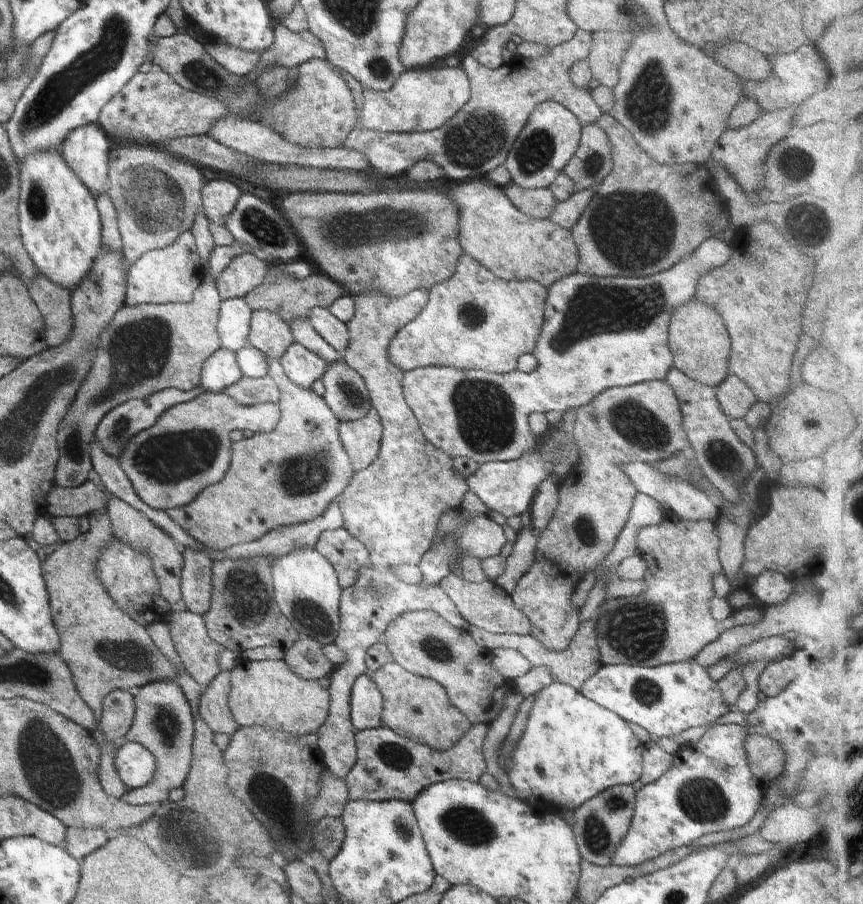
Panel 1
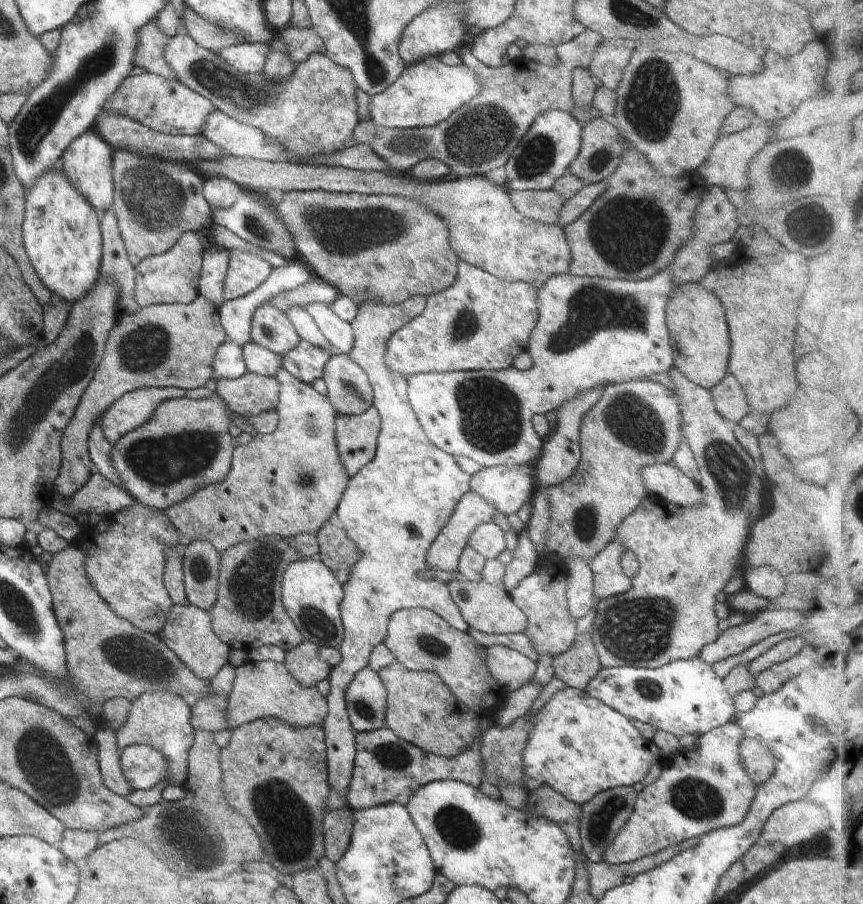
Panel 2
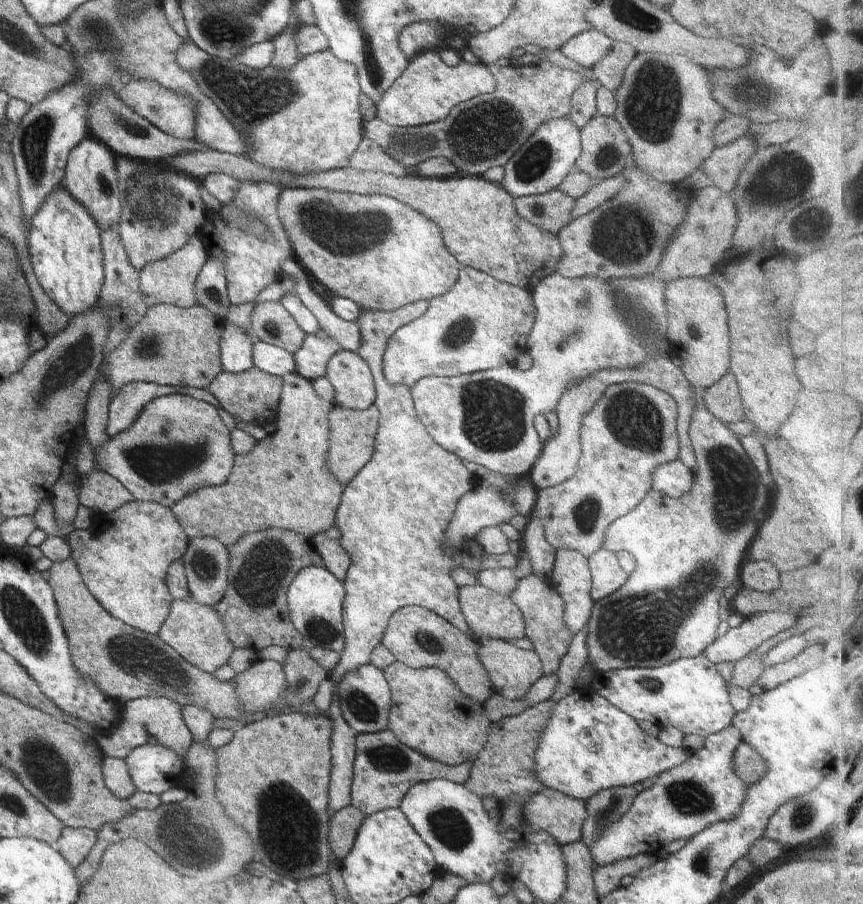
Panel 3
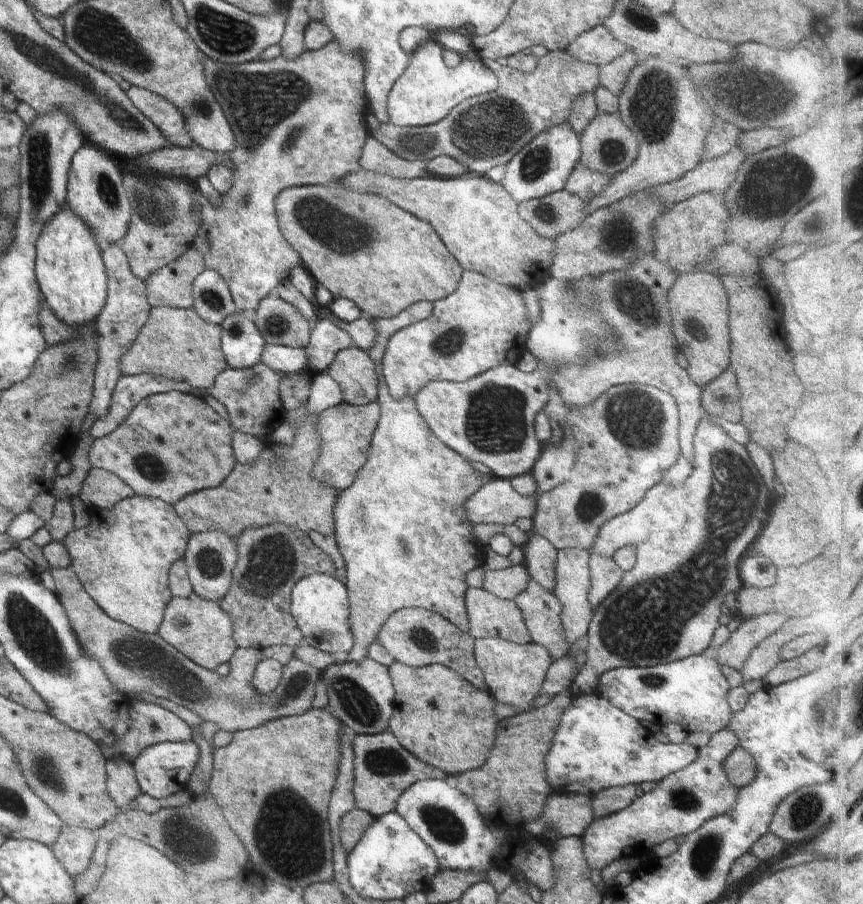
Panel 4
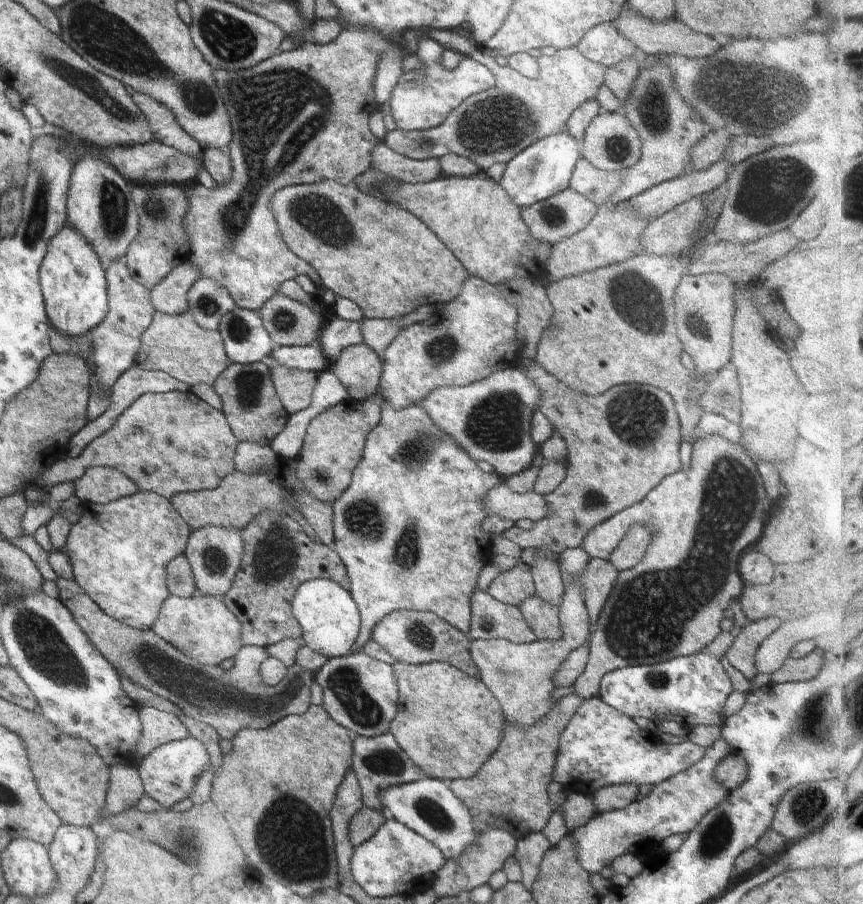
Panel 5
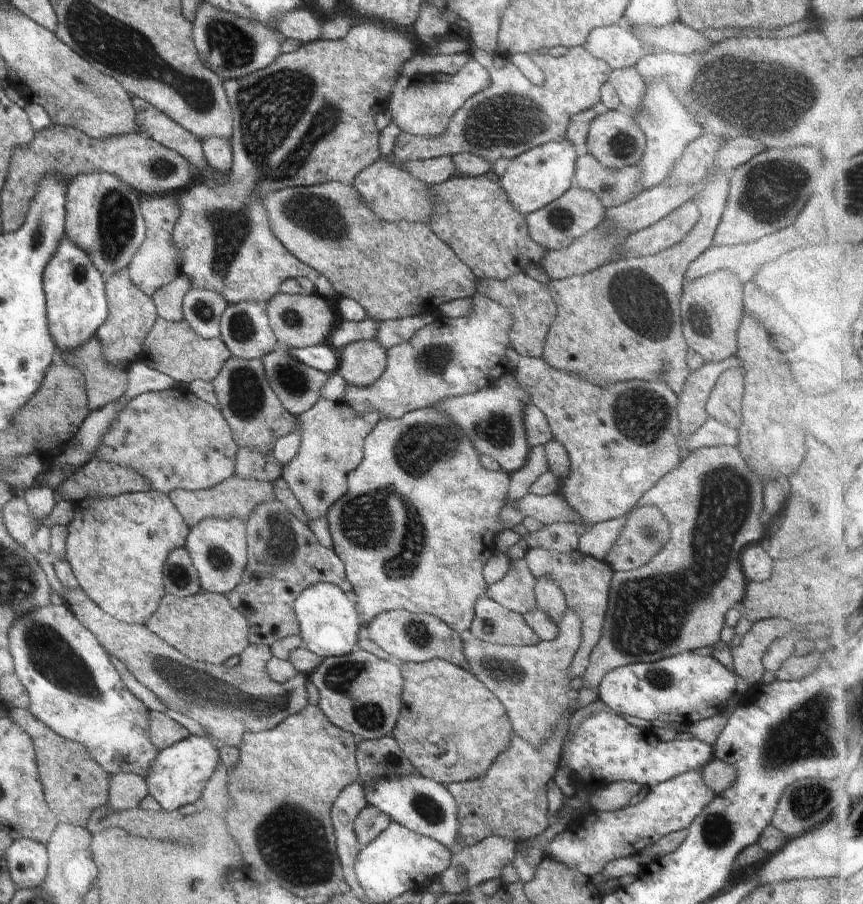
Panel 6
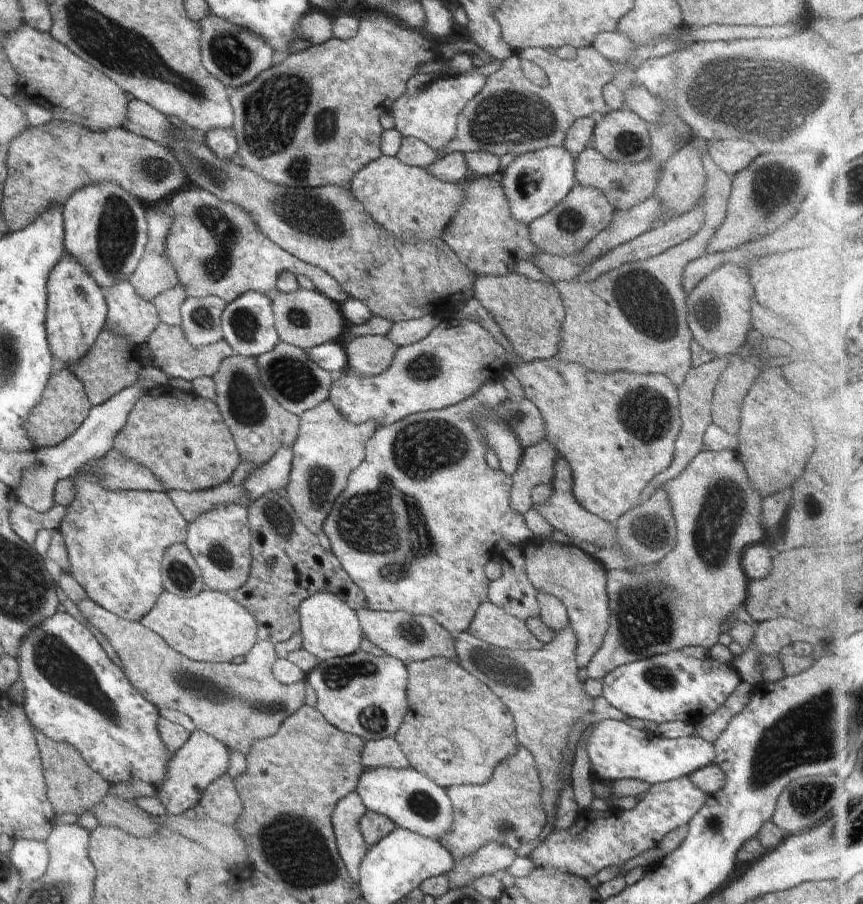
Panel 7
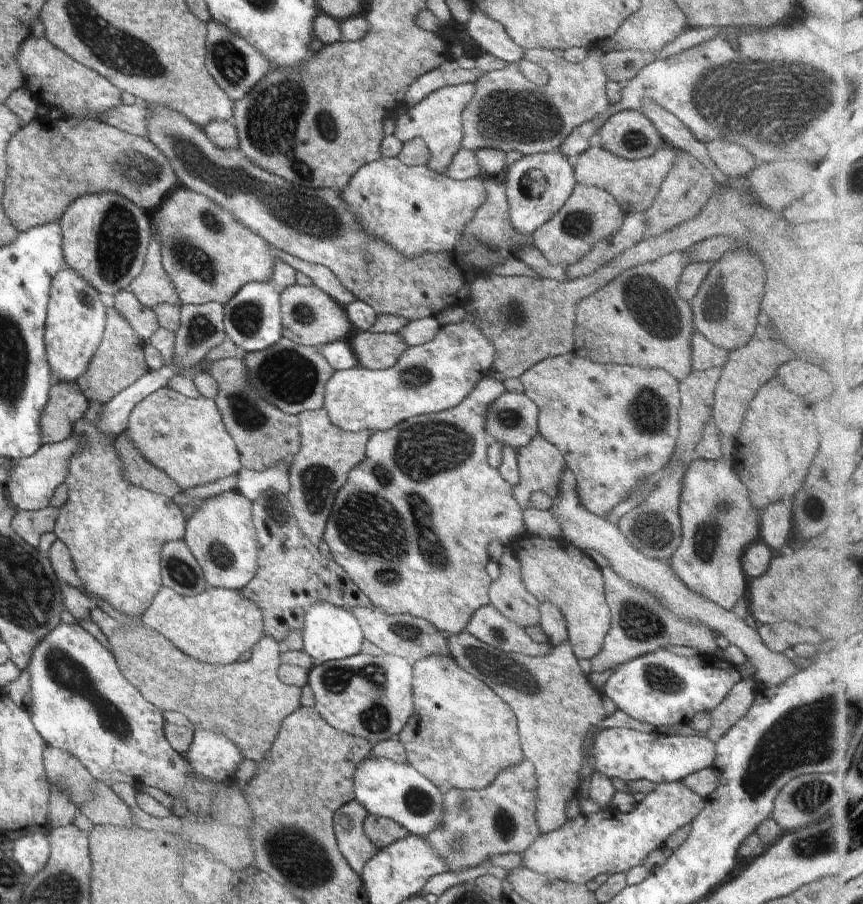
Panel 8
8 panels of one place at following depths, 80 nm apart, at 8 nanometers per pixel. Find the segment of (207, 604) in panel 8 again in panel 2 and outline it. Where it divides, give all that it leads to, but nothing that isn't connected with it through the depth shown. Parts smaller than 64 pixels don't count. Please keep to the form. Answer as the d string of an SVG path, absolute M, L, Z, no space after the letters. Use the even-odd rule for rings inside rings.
M186 603L185 605L173 605L168 613L164 625L164 644L174 651L174 654L196 676L202 680L209 680L228 662L231 662L231 648L214 632L209 611Z

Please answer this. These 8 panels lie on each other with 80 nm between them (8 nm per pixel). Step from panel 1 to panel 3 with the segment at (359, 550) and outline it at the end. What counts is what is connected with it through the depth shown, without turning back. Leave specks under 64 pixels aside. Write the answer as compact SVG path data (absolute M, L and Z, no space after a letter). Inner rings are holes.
M334 526L326 532L315 534L310 538L313 547L324 561L328 569L338 580L344 581L347 578L347 570L351 560L342 548L340 531Z

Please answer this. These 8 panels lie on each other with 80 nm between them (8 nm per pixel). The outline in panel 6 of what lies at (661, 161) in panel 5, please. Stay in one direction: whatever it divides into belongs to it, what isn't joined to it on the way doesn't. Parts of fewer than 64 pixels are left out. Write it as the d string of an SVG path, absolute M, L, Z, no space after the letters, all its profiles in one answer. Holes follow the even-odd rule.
M664 81L646 83L641 111L633 114L634 122L645 136L645 151L638 166L641 168L641 183L648 189L662 185L670 176L676 162L681 160L686 145L704 134L703 128L690 116L686 107Z

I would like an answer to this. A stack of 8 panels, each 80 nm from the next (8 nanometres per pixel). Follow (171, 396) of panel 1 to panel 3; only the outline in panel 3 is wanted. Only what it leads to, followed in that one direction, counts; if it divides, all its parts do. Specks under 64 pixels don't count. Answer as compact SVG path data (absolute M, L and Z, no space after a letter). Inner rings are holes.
M134 381L126 383L119 388L111 398L109 413L107 414L106 434L109 437L116 436L126 430L140 415L139 412L147 402L153 398L171 395L172 393L186 394L195 399L207 402L216 408L221 408L218 399L206 388L159 385L151 382Z

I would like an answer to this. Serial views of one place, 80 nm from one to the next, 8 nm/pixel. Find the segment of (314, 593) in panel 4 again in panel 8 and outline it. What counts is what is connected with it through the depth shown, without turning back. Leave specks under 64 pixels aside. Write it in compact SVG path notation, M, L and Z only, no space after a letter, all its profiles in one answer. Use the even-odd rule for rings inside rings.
M329 602L316 603L305 612L303 621L304 628L300 631L303 651L318 664L334 659L345 659L361 652L361 644L365 638L360 623L346 609L332 606Z

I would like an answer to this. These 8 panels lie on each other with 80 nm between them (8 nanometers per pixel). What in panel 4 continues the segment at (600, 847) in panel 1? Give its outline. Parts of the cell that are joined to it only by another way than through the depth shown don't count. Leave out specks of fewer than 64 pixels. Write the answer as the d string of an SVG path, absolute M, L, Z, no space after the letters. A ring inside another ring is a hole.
M639 785L610 787L597 792L591 799L594 819L627 809L640 793Z

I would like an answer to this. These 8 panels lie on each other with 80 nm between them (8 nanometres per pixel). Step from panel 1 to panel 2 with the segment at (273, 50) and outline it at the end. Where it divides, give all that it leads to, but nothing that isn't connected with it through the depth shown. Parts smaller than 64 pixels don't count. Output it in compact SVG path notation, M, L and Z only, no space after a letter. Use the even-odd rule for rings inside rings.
M288 26L277 34L286 43L287 53L296 65L305 61L311 54L326 52L324 41L312 27L297 29Z

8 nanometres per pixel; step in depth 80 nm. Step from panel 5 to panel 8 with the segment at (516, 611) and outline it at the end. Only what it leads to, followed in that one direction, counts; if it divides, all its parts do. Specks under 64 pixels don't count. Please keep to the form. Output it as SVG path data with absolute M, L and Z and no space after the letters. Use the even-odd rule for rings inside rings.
M490 604L474 612L465 630L474 638L507 653L541 657L551 651L549 643L534 642L525 629L502 616Z

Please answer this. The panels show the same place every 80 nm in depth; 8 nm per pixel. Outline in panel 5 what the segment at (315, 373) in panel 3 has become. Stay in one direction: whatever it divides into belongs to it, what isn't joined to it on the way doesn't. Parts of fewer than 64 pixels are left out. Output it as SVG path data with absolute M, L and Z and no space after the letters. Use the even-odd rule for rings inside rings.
M338 315L336 318L330 318L323 323L317 342L329 362L334 362L346 347L365 342L362 321L347 321Z

